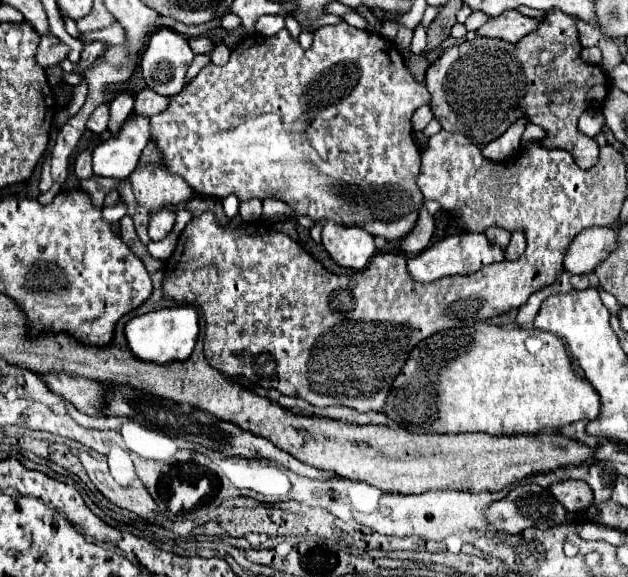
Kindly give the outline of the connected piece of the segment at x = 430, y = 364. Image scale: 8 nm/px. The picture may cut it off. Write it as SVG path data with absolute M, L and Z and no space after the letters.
M477 322L473 328L443 330L417 344L395 378L383 412L405 430L419 434L485 432L493 436L517 436L557 430L577 420L595 420L601 414L601 398L589 380L575 372L575 364L559 336L537 328L525 330L519 326Z

